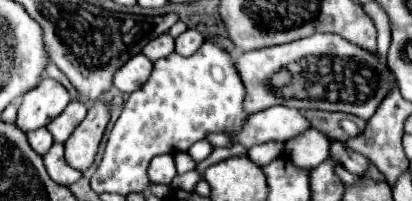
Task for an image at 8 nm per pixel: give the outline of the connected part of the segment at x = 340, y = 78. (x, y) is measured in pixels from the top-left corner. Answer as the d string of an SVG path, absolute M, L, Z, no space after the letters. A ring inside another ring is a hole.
M320 32L280 48L244 52L234 64L246 90L244 112L250 114L282 104L298 110L346 112L368 120L394 86L392 74L378 56L356 48L340 36Z

